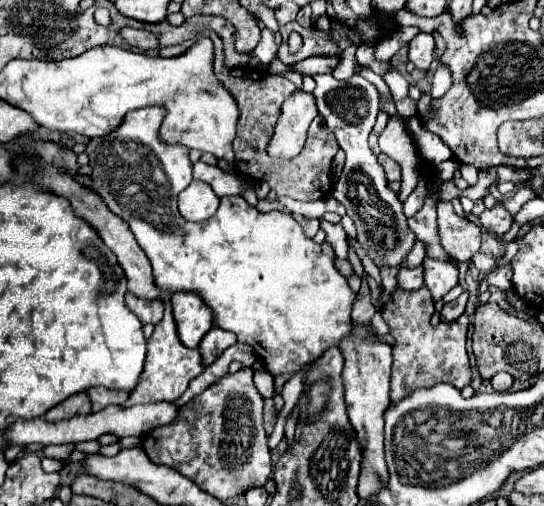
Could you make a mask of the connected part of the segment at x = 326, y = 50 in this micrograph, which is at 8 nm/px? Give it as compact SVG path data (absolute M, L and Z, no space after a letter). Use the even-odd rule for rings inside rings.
M291 21L291 23L283 25L279 29L279 33L283 37L281 47L279 47L279 55L281 55L283 63L297 63L297 61L303 61L303 59L313 57L313 55L325 55L325 57L337 57L339 55L339 47L333 41L333 35L329 31L321 31L317 27L305 29L297 21ZM291 31L301 33L301 37L303 37L303 47L295 55L291 55L287 51L287 37Z

